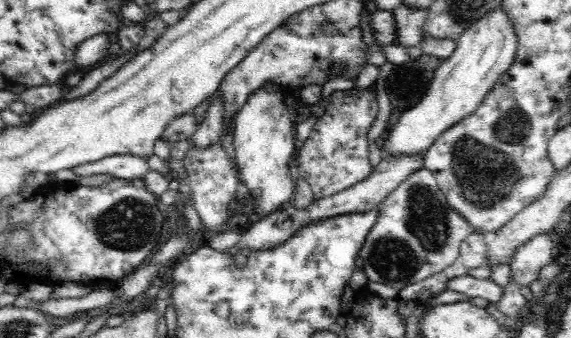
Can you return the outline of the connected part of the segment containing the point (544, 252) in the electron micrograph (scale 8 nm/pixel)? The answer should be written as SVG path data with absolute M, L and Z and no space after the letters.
M552 232L535 233L531 239L523 243L515 252L511 276L520 286L529 286L537 280L541 268L553 262L555 245Z

